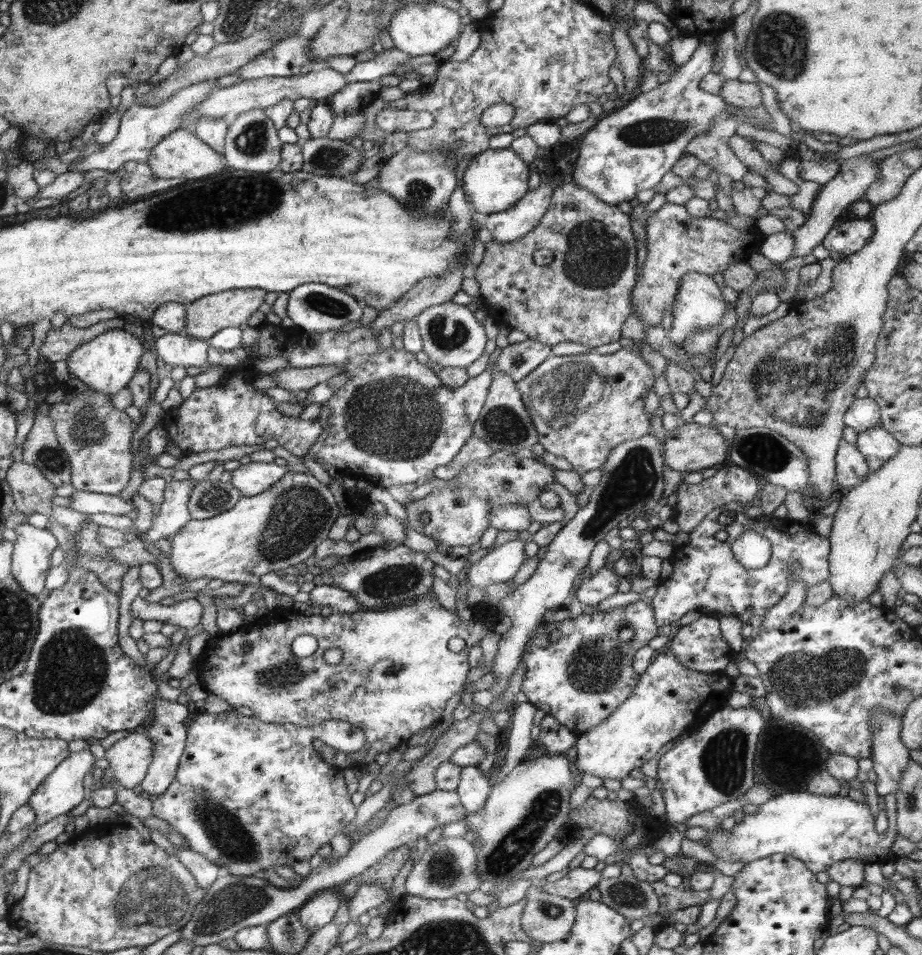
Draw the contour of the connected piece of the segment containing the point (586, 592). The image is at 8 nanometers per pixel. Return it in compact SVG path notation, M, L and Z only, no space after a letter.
M606 564L597 574L582 580L576 592L577 598L584 607L592 609L618 592L618 580L612 565Z

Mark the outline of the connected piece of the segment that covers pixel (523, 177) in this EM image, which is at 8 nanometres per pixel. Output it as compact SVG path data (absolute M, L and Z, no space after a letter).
M489 149L475 156L462 174L461 188L476 212L489 215L513 207L529 190L529 165L511 149Z

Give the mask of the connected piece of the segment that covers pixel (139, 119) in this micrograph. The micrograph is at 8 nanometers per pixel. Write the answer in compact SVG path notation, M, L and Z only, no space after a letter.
M206 80L202 84L194 84L193 87L184 88L177 95L172 95L166 102L156 106L133 104L121 116L118 134L110 144L101 146L99 152L88 156L70 166L68 171L107 170L115 172L124 163L130 161L148 162L152 149L162 143L164 137L181 128L181 119L187 112L191 112L201 100L207 98L210 93L218 89L218 80Z

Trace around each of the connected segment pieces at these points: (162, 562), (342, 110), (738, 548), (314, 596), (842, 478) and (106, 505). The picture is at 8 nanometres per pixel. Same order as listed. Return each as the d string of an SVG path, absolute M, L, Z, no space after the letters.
M164 553L156 557L156 562L159 562L159 570L163 579L163 583L151 590L150 594L145 598L147 602L160 602L162 598L166 596L173 596L183 591L199 591L206 587L206 585L212 580L211 578L200 578L196 580L178 578L176 570L172 570L170 561L164 556Z
M378 80L348 83L342 91L327 100L329 109L334 114L360 113L380 96L381 89L382 84Z
M746 530L731 545L735 560L746 569L758 570L768 565L771 558L771 542L758 534L758 532Z
M328 585L315 586L309 594L310 599L308 602L310 604L313 602L314 605L319 605L320 607L330 606L330 608L333 608L334 613L357 613L358 611L368 611L363 610L360 606L359 600L356 600L356 598L354 598L349 592L346 592L346 590L342 590L338 587Z
M844 439L840 441L835 461L835 482L838 489L843 492L850 491L860 485L866 475L872 471L858 447Z
M74 490L71 497L70 510L87 514L111 514L124 516L134 510L135 505L130 500L124 501L119 495L108 495L82 490Z

